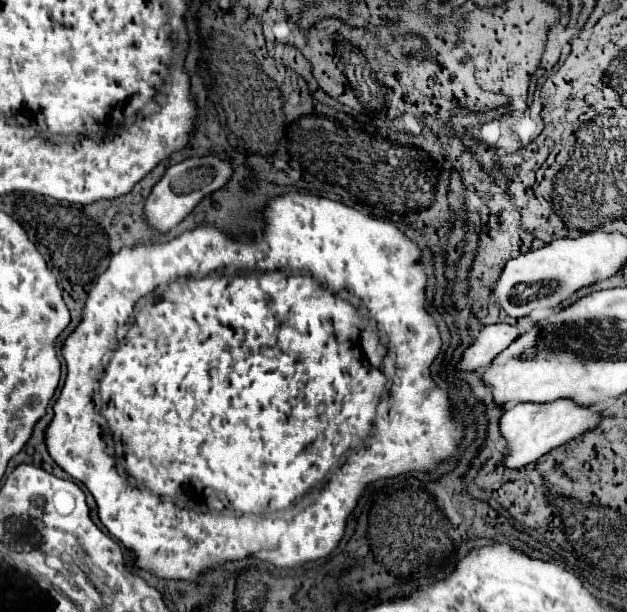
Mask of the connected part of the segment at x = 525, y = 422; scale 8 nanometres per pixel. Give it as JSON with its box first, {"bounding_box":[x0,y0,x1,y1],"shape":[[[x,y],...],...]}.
{"bounding_box":[499,400,599,468],"shape":[[[557,400],[549,404],[515,404],[503,408],[499,418],[499,432],[507,442],[507,452],[501,458],[503,468],[521,468],[529,462],[535,462],[539,456],[549,450],[569,442],[571,438],[591,430],[599,422],[599,414],[589,408],[579,408],[571,400]]]}

